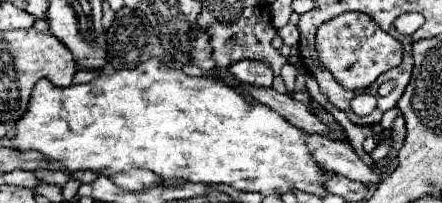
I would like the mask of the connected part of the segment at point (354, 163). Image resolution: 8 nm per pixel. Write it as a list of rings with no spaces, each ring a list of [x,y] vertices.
[[[304,132],[304,136],[306,136],[306,144],[308,144],[312,158],[324,170],[338,172],[350,180],[358,180],[364,184],[374,184],[382,178],[380,172],[372,170],[358,158],[358,154],[352,150],[348,142],[338,142],[328,136],[308,134],[308,132]]]

